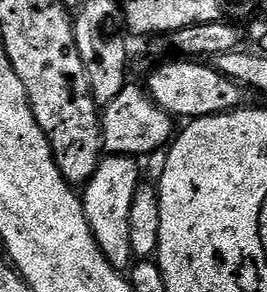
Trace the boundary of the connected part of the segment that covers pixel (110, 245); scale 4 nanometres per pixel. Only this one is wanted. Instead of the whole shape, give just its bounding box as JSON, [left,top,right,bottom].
[82,155,140,270]

